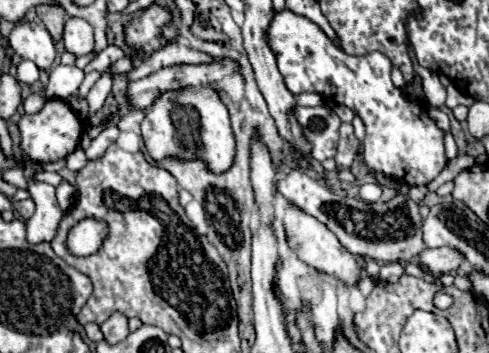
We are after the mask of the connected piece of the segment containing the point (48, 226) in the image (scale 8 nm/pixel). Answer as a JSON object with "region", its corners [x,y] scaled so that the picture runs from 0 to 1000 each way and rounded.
{"region":[[[61,510],[57,516],[61,561],[74,572],[70,612],[53,629],[57,640],[57,680],[65,691],[78,686],[102,686],[115,663],[115,635],[127,618],[127,595],[110,555],[110,527]]]}

